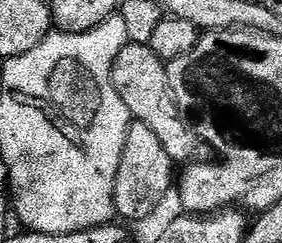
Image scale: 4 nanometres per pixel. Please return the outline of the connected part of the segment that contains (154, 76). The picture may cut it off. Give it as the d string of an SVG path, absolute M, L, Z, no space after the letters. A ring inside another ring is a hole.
M127 42L124 50L116 54L116 62L112 66L112 86L116 86L116 94L120 94L120 102L128 106L131 117L144 122L144 126L150 127L160 137L164 150L168 150L168 158L174 160L175 165L189 165L197 157L194 155L200 149L200 141L193 127L178 112L166 73L167 61L159 58L149 43L134 43Z

